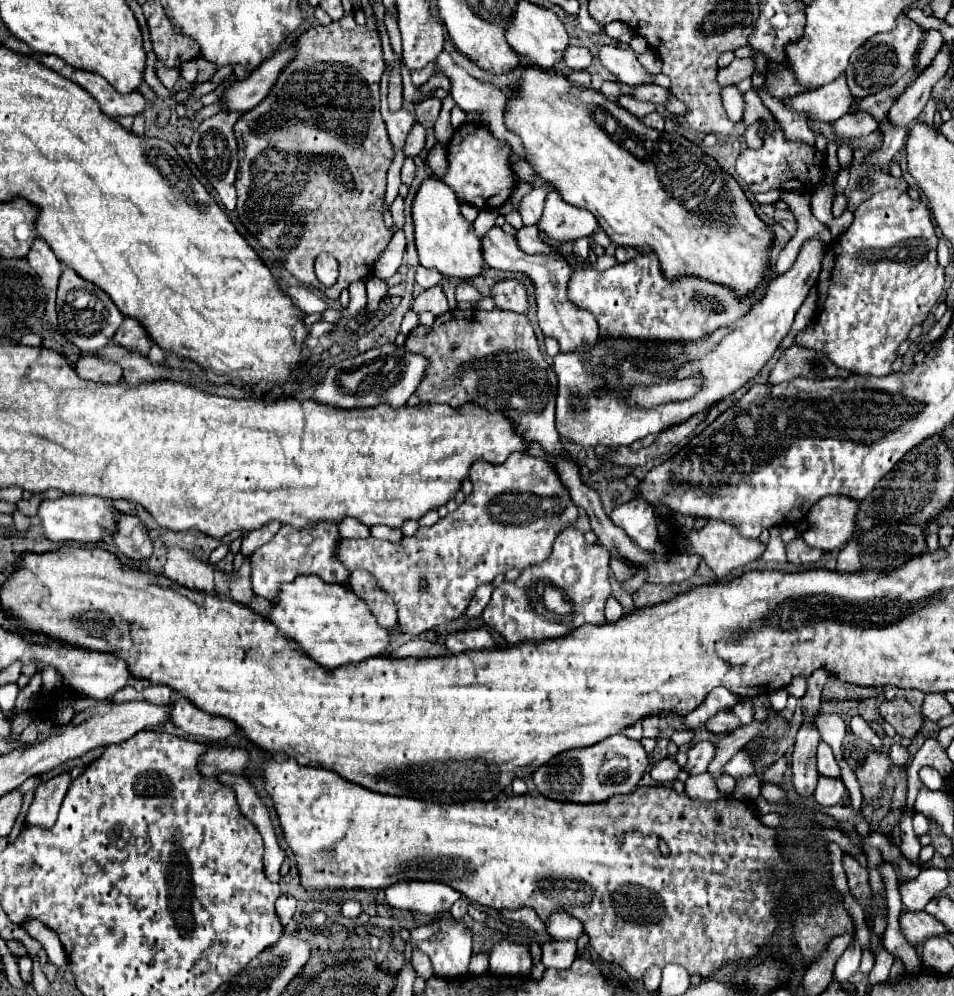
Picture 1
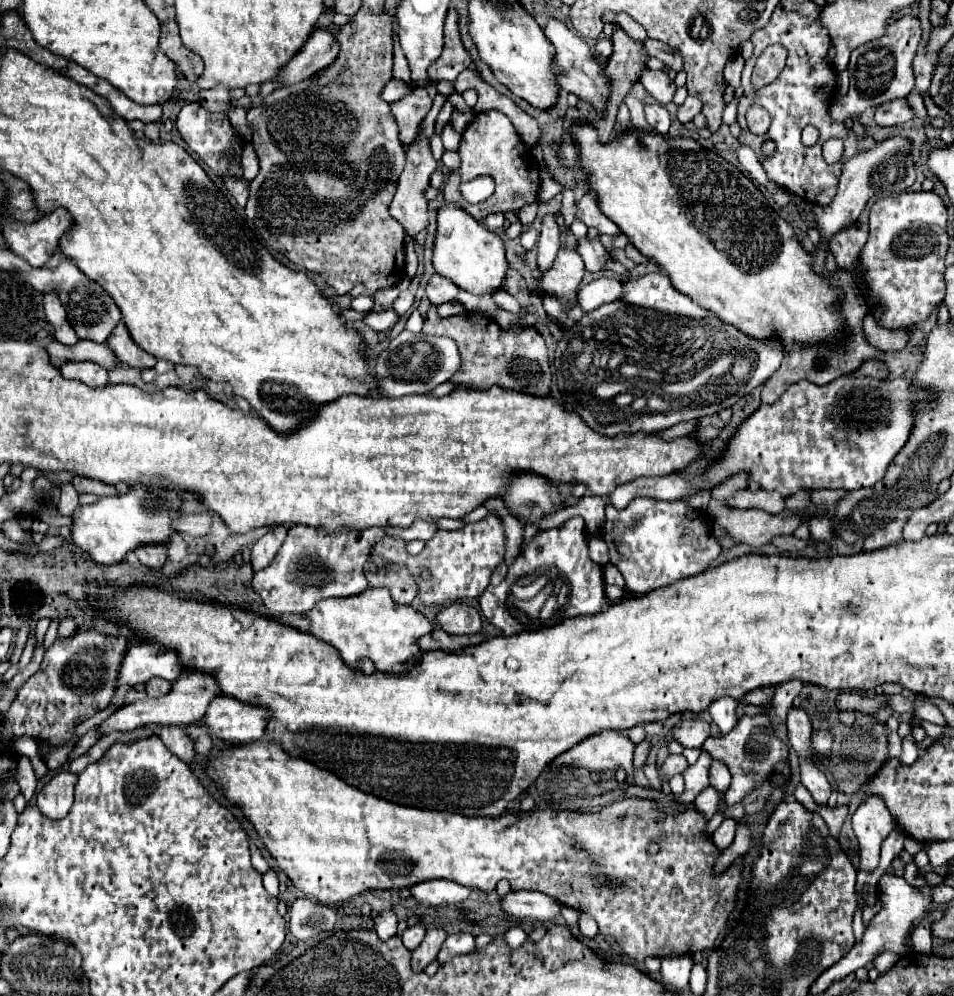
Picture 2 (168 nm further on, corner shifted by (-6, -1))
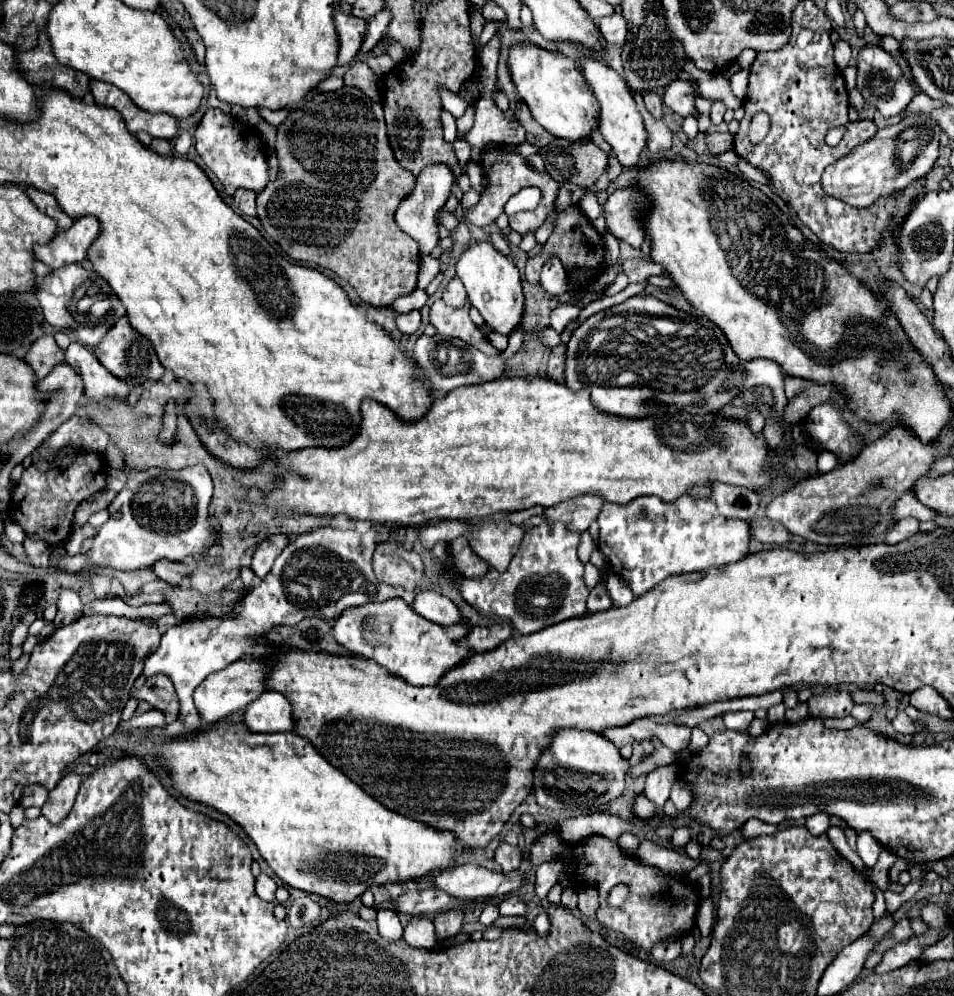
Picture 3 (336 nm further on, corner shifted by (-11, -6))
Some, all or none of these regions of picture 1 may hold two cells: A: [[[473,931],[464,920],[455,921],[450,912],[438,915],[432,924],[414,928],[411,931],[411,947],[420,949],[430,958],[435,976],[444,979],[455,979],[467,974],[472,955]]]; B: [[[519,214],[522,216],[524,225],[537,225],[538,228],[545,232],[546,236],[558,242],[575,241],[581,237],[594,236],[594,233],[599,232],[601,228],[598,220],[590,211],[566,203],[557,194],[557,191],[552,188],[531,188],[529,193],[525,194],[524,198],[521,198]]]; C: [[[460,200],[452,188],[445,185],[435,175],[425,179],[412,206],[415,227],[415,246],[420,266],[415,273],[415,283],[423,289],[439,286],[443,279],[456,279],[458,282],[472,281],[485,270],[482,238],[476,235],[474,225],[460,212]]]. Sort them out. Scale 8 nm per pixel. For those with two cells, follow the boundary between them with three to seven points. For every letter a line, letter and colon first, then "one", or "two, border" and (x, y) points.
A: one
B: two, border (548, 189), (541, 217), (537, 224)
C: two, border (420, 266), (435, 268), (444, 278)

